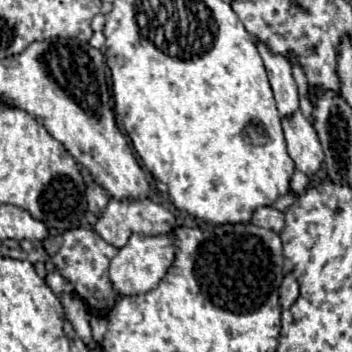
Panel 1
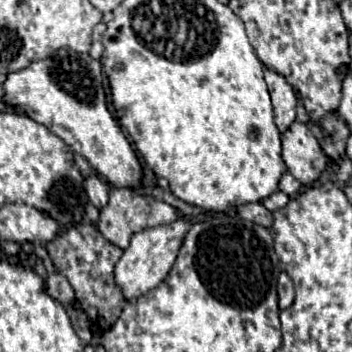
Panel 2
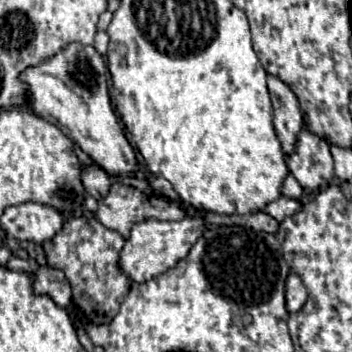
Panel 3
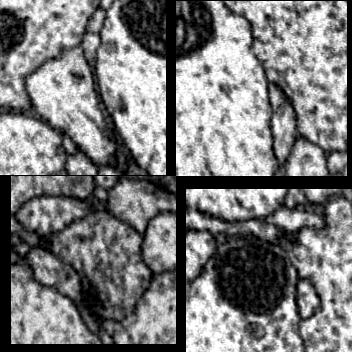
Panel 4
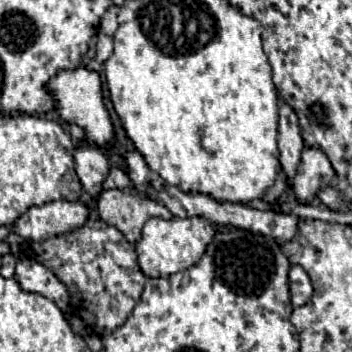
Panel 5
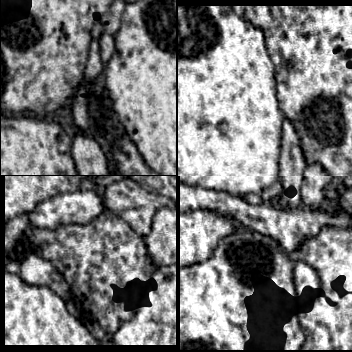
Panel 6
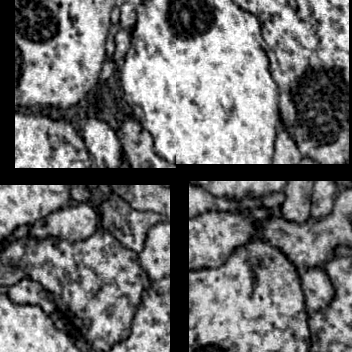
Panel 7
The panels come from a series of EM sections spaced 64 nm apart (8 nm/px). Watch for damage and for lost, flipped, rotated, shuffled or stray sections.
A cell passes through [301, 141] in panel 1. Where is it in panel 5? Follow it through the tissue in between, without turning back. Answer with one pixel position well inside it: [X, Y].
[315, 170]

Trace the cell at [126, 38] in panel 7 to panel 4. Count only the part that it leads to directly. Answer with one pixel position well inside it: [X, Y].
[91, 42]

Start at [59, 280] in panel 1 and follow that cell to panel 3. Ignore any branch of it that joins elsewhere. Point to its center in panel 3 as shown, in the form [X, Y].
[47, 280]

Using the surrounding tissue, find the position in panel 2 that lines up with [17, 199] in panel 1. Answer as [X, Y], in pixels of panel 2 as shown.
[19, 197]

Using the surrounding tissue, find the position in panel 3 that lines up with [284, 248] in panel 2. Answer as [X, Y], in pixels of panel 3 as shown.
[290, 252]

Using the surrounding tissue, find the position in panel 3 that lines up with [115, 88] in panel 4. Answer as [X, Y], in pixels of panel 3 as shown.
[127, 91]

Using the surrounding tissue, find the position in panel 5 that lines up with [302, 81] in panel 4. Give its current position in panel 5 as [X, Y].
[308, 80]

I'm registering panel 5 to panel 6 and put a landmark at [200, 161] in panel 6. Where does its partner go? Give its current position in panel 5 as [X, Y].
[198, 156]

